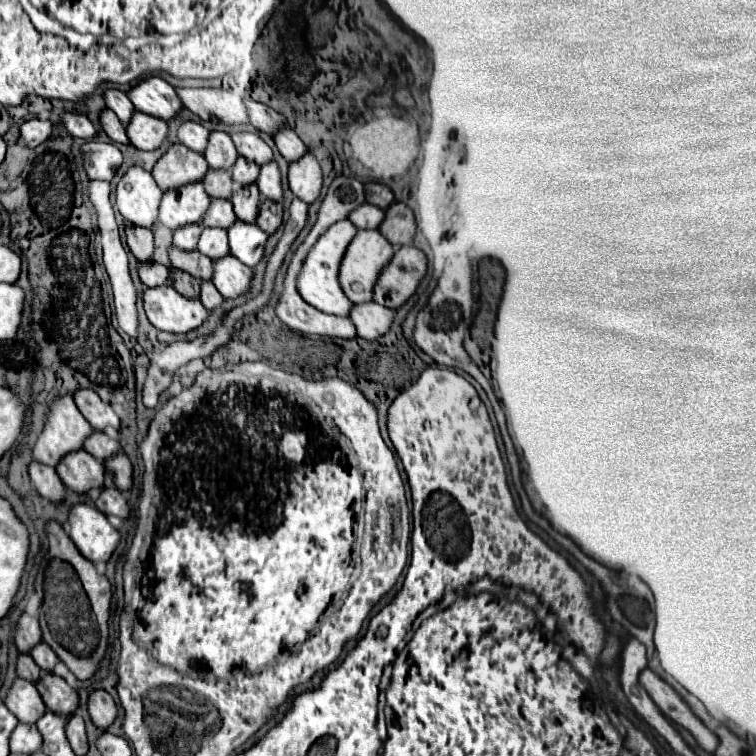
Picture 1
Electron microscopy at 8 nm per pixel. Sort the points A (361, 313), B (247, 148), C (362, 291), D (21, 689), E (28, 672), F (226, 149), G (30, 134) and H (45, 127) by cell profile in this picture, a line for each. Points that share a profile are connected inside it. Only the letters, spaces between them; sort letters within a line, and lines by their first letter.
A
B
C
D
E
F
G H

